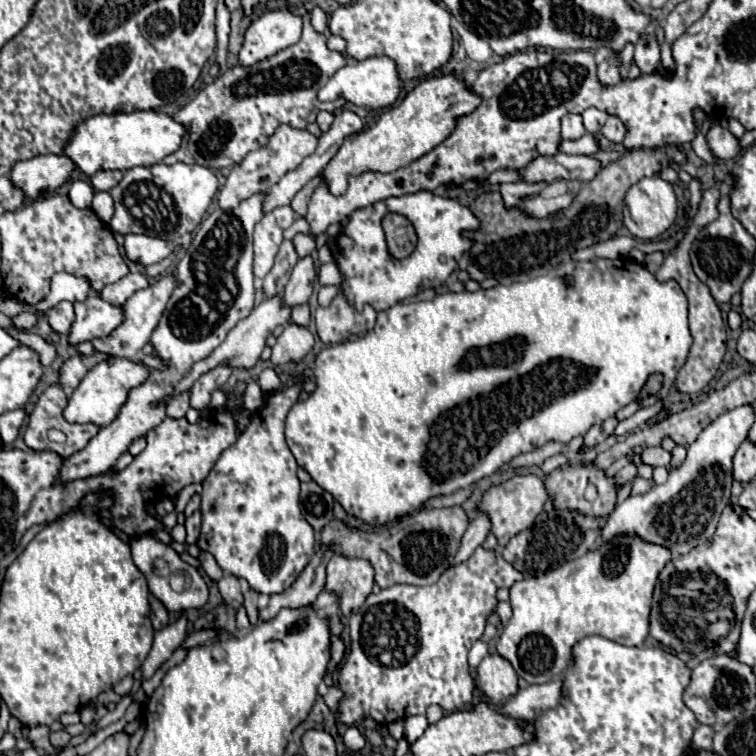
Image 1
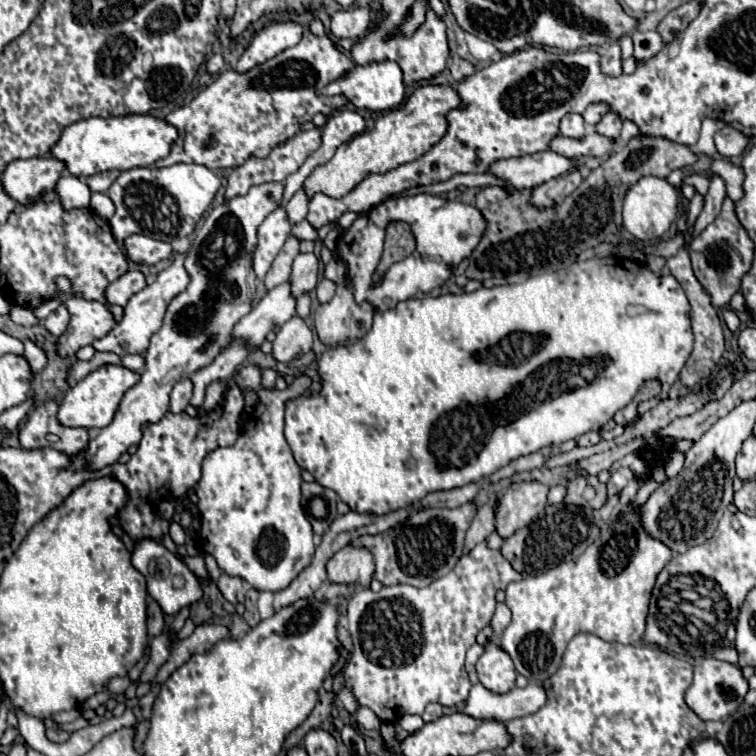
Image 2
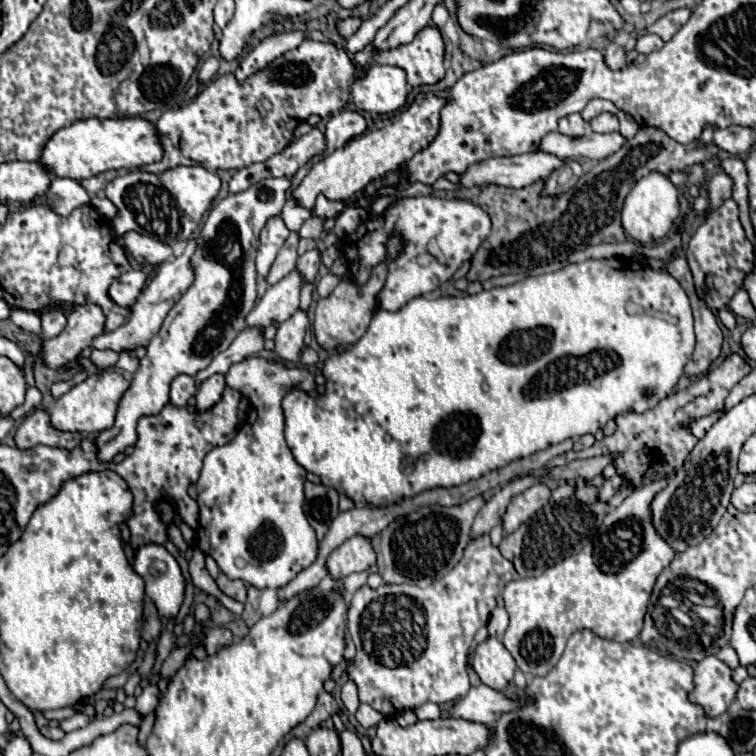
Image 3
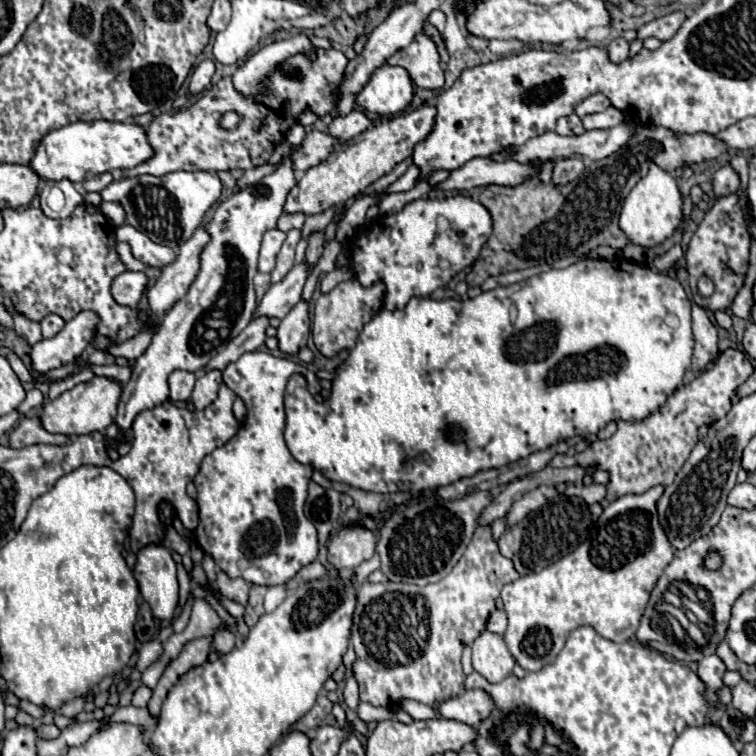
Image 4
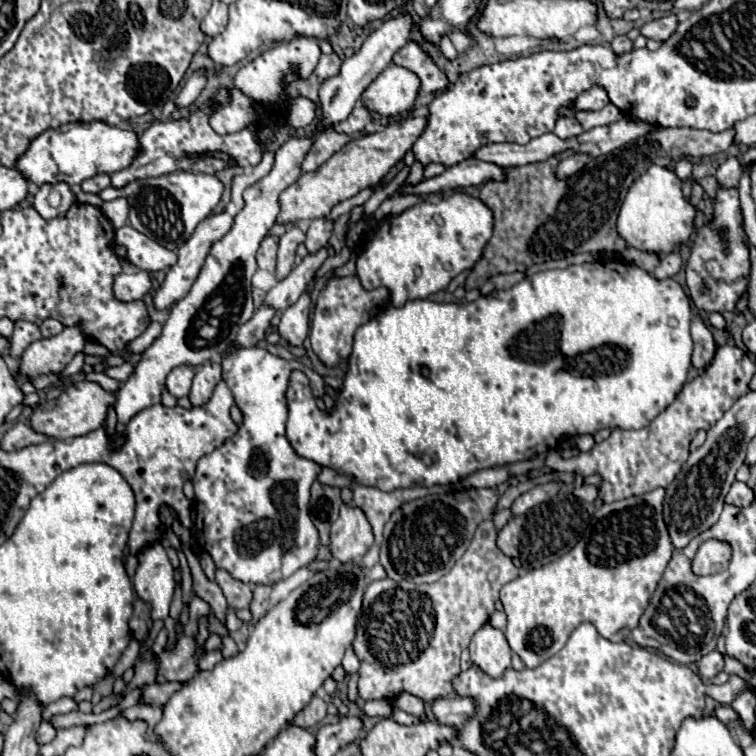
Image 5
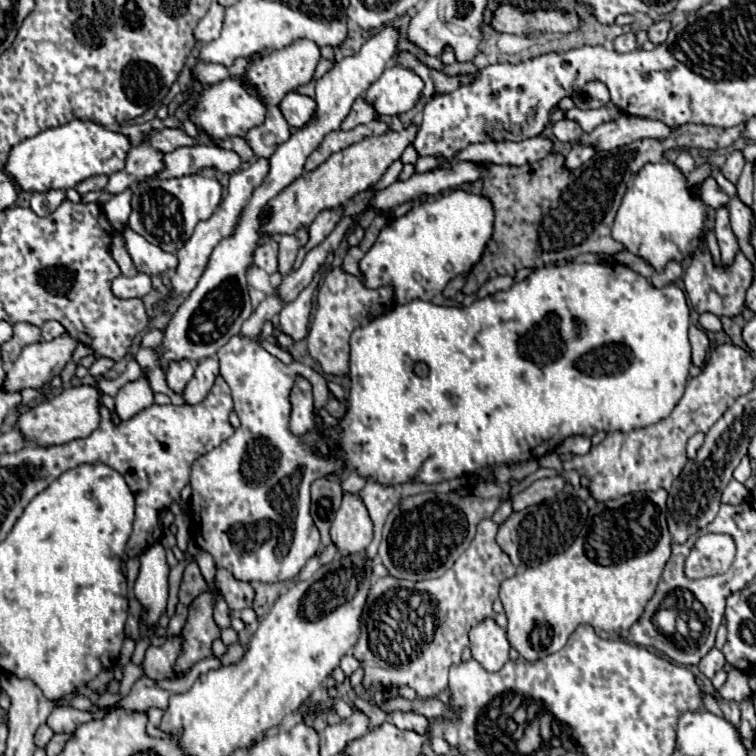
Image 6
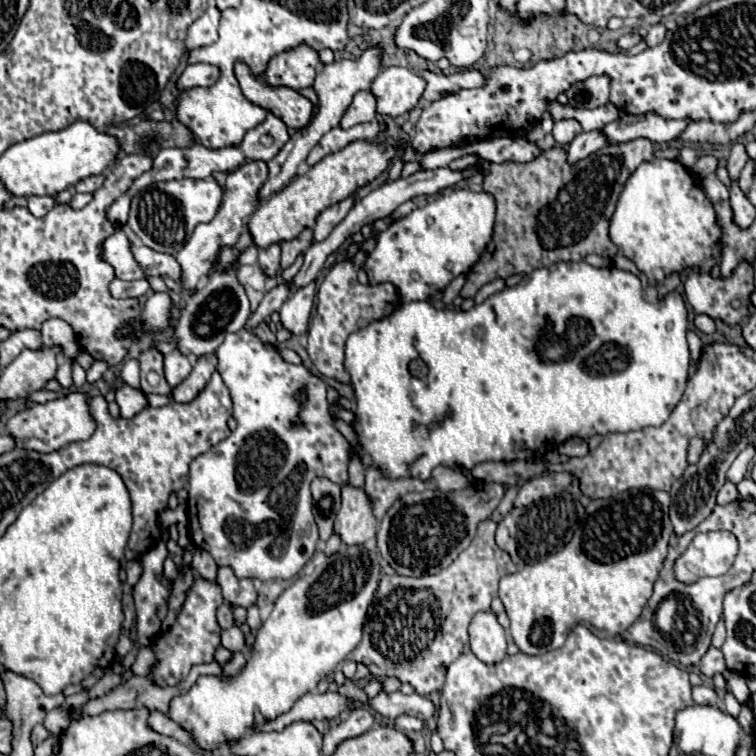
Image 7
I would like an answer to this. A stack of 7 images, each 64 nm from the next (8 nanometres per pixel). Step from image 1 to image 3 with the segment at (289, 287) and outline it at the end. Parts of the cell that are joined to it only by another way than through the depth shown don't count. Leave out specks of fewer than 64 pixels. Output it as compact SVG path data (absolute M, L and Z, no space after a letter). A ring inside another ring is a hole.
M308 250L308 252L302 254L302 256L298 258L298 262L296 262L296 270L300 272L304 284L316 282L318 268L320 268L320 252L318 252L318 250Z

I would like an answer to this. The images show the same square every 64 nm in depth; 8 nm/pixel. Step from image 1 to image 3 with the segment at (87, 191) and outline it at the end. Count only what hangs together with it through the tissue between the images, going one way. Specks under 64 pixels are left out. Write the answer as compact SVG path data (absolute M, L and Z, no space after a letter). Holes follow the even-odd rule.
M52 178L48 198L56 198L56 212L60 216L68 216L74 208L80 208L90 202L88 192L82 188L78 180L72 178Z

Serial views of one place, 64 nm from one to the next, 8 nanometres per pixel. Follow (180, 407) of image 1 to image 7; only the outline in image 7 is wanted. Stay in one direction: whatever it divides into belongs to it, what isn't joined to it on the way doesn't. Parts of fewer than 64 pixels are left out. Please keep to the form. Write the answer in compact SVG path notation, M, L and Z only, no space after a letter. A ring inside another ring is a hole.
M174 350L172 354L164 356L164 370L166 370L166 380L170 388L176 388L176 384L188 378L188 372L192 372L192 366L184 354Z

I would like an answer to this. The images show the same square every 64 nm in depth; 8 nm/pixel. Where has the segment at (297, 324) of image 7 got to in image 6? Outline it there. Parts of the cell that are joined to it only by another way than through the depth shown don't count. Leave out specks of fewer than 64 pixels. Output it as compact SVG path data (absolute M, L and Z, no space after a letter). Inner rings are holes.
M317 272L308 288L304 288L294 302L284 304L280 312L280 332L288 334L294 342L306 338L308 334L312 298L322 277L323 273Z

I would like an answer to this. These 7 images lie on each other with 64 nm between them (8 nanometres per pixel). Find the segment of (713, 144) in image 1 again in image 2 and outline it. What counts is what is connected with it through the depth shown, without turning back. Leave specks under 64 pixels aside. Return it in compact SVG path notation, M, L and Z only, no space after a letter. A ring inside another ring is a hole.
M726 126L726 136L724 136L724 130L718 130L714 134L714 144L716 144L716 150L720 156L734 158L734 156L744 154L744 150L748 146L748 138L740 132L736 132L732 126Z

